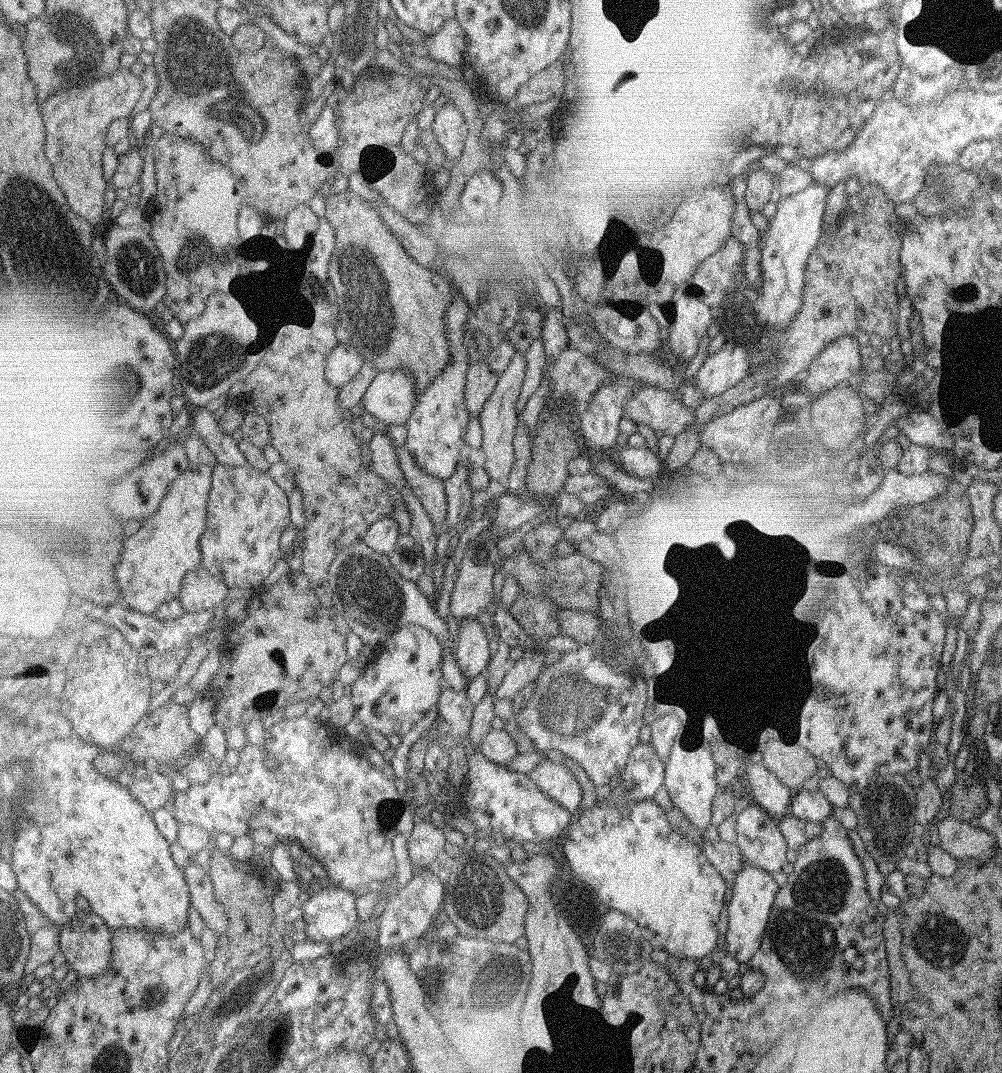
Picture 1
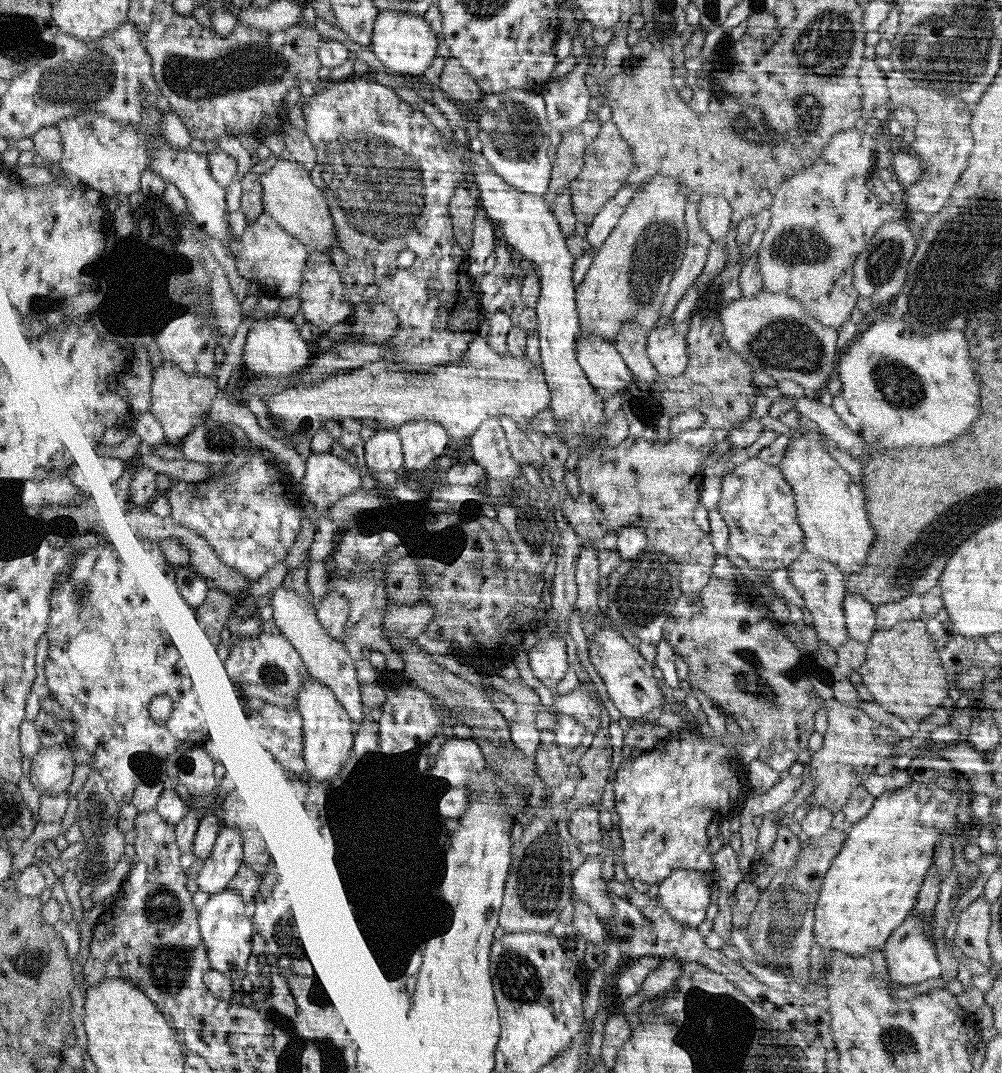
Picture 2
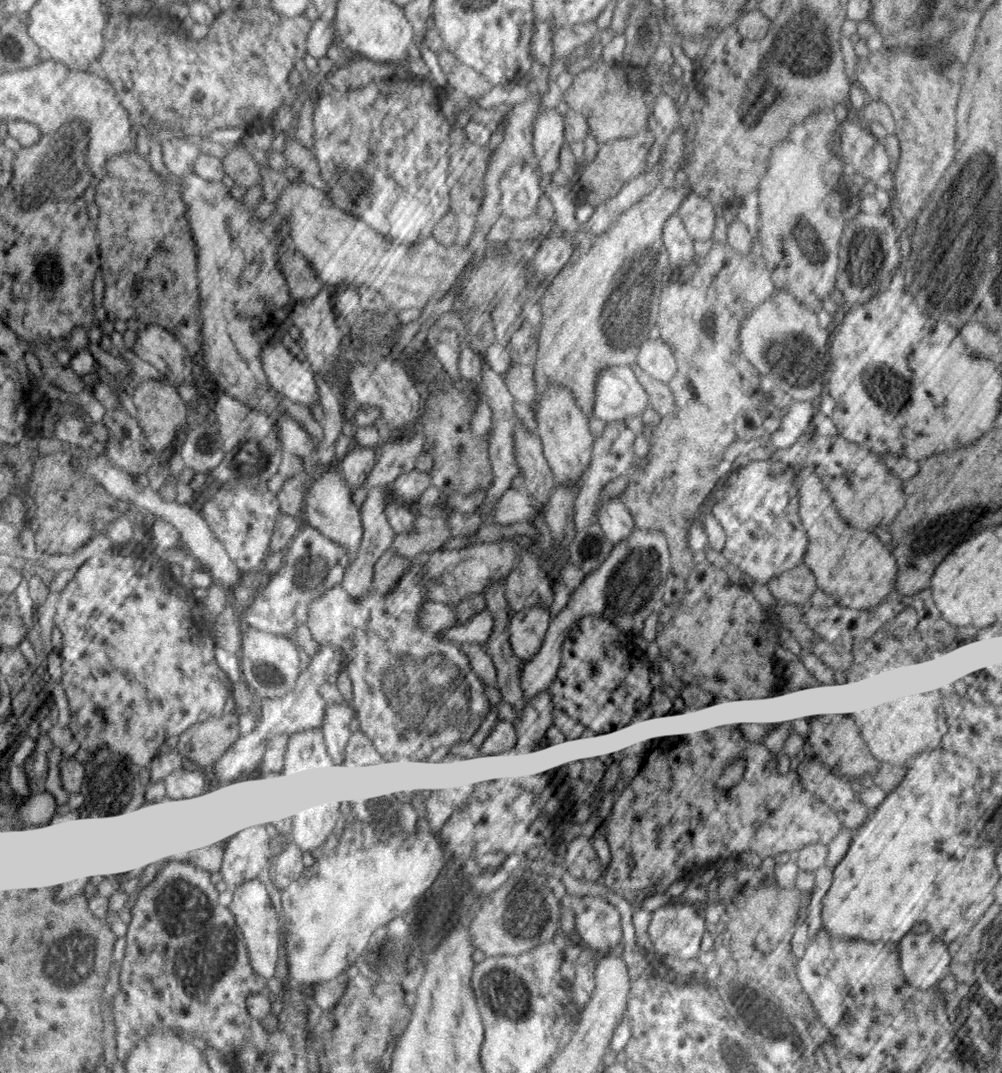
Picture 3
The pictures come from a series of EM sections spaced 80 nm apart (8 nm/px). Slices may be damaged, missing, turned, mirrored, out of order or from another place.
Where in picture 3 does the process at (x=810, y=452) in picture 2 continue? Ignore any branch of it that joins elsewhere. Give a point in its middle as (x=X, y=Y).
(x=856, y=567)

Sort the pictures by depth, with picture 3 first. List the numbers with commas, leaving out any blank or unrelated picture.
3, 1, 2

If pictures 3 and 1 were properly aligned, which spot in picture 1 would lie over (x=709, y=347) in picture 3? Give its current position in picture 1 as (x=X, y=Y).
(x=290, y=355)

